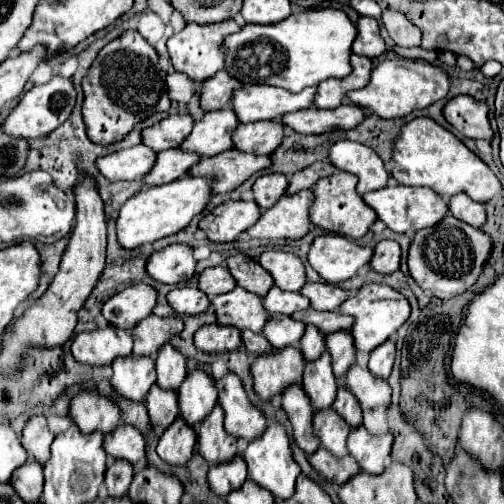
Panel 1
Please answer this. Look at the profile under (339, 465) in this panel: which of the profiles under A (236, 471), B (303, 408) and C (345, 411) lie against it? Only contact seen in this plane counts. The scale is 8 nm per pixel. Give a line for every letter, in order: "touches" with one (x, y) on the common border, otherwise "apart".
A: apart
B: touches (314, 451)
C: apart

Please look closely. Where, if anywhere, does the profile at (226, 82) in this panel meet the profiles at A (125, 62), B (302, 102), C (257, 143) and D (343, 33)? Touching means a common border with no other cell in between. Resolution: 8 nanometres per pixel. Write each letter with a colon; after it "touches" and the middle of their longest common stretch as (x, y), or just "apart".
A: apart
B: touches (233, 94)
C: apart
D: touches (230, 73)

